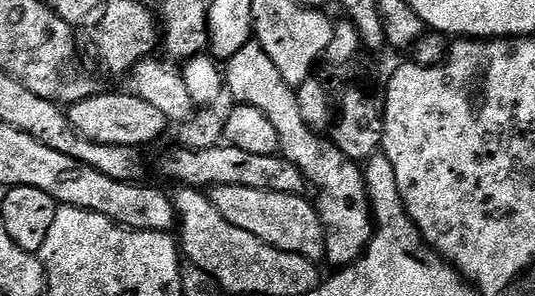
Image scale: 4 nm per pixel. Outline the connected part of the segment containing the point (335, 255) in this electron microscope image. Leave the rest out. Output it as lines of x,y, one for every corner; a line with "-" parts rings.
251,41
224,63
224,87
238,105
260,109
276,125
281,154
306,178
311,188
318,190
316,206
320,221
326,227
326,258
334,269
341,269
362,258
376,230
372,222
370,197
366,193
366,177
363,168
344,153
329,138
310,130
298,108
295,88
289,87
280,77
276,65
264,53
264,49

